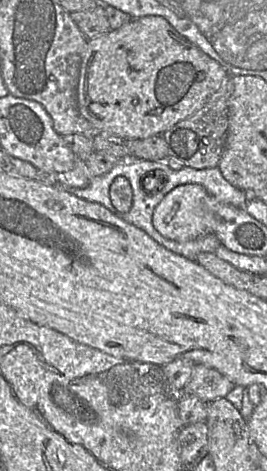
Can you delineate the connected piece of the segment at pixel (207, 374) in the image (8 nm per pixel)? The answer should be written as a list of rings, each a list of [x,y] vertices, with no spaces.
[[[195,364],[192,376],[183,392],[195,395],[209,404],[216,399],[226,398],[234,386],[232,381],[216,369],[204,364]]]

